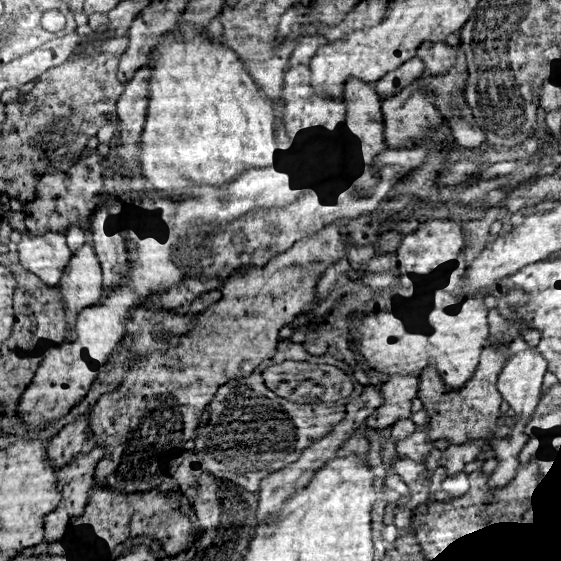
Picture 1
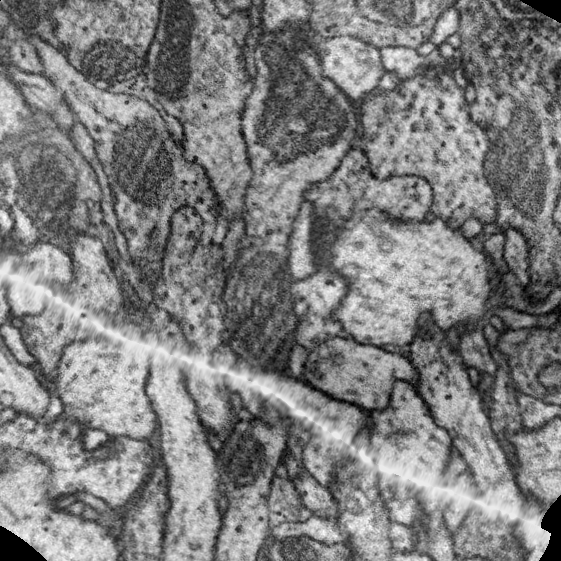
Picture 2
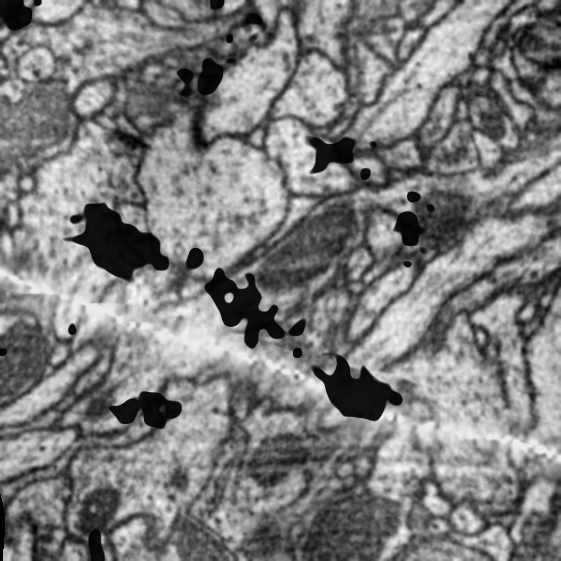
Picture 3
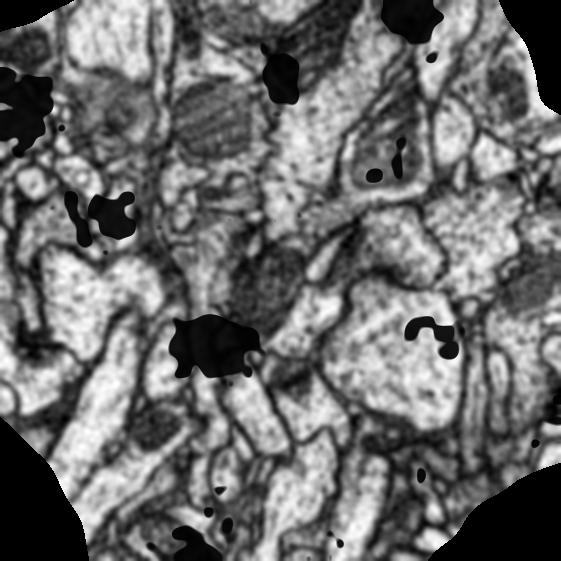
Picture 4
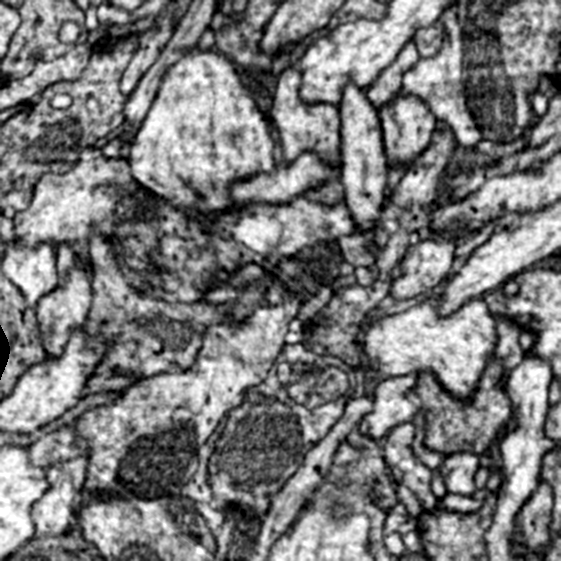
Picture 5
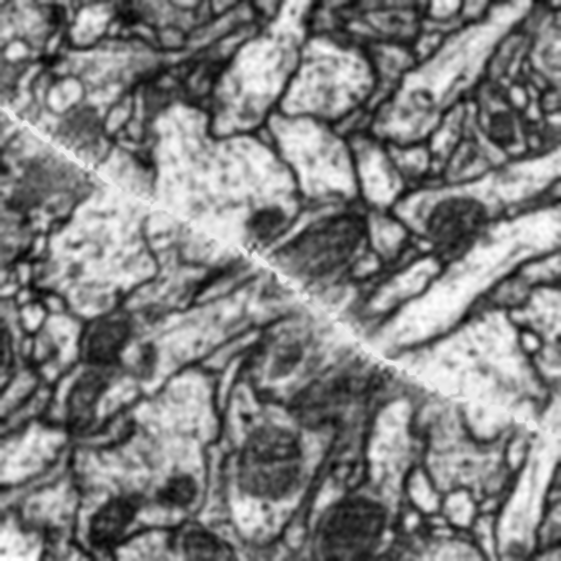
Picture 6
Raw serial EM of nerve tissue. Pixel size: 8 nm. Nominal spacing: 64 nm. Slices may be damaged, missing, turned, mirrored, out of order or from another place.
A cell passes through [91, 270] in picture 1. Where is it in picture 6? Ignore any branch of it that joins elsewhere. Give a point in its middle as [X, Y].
[57, 343]

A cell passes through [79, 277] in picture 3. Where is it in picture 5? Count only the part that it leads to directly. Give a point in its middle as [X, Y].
[64, 206]

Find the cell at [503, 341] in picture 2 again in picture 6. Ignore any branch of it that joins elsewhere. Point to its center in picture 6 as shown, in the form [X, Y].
[170, 39]

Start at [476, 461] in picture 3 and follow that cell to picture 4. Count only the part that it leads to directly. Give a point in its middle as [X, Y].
[58, 218]

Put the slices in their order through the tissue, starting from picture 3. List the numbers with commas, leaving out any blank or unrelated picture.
3, 6, 2, 4, 5, 1

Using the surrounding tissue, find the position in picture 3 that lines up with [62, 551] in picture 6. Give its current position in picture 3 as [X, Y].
[57, 529]

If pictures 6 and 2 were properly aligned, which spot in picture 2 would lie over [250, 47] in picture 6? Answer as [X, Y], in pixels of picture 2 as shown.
[470, 399]

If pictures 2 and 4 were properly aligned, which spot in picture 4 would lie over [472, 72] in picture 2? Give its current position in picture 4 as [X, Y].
[543, 195]

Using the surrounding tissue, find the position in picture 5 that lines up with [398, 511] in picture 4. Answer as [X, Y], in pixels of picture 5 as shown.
[270, 2]

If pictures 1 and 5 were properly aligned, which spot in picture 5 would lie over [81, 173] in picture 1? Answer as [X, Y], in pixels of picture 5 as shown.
[79, 177]

